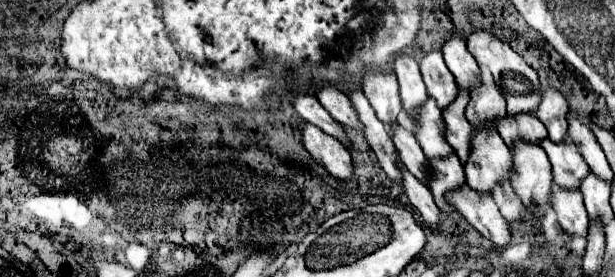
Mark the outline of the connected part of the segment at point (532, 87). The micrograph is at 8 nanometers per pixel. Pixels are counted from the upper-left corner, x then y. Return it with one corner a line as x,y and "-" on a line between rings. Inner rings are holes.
475,31
467,37
467,49
471,51
471,55
477,59
479,65
489,67
489,71
493,73
495,83
499,85
499,89
503,91
505,99
507,99
507,113
517,115
517,113
535,113
539,99
541,99
541,87
539,87
539,79
537,73
521,59
521,55
517,55
507,41
497,39
493,33
489,31

